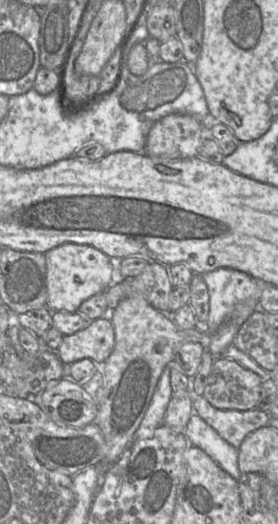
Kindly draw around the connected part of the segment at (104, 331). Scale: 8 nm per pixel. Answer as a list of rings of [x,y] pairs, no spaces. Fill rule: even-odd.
[[[104,314],[71,334],[64,335],[56,354],[65,365],[73,364],[84,358],[102,365],[115,346],[115,332],[110,315]]]

